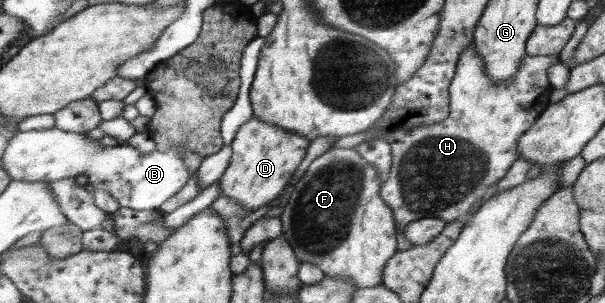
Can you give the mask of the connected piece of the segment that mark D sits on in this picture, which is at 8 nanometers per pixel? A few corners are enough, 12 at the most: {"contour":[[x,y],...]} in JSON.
{"contour":[[254,118],[234,144],[222,195],[273,203],[311,140]]}

